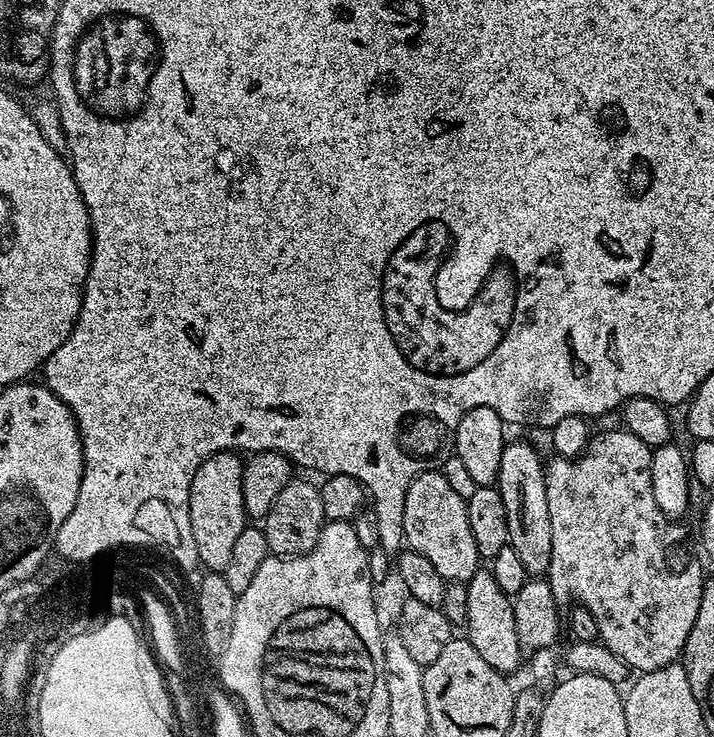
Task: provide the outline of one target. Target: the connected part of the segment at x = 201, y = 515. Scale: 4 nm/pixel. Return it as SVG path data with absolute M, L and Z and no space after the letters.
M219 452L202 462L194 474L194 482L190 482L190 526L194 530L194 546L198 546L198 558L207 571L223 573L226 562L230 562L230 554L238 534L246 527L246 513L242 502L242 474L244 460L235 452Z

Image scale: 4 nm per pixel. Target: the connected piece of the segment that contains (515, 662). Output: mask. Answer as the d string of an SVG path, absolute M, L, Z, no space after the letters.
M478 570L466 583L466 639L472 643L474 650L478 650L478 654L482 654L485 662L494 666L494 670L512 674L520 664L522 649L518 642L518 630L514 626L511 599L502 590L502 586L494 582L491 570Z

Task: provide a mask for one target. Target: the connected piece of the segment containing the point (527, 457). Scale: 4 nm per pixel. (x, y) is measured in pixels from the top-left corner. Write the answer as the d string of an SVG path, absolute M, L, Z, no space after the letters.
M524 440L505 443L502 464L498 466L495 487L502 494L502 506L506 506L508 542L518 554L522 566L526 566L529 577L540 578L547 573L552 561L552 539L550 538L550 506L546 502L545 461L540 460L536 448Z

